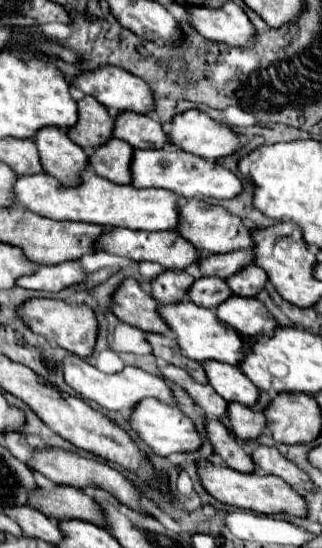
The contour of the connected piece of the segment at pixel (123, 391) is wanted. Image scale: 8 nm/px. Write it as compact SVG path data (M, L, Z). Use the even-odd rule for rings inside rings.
M68 355L62 361L62 369L64 369L64 381L82 397L88 401L96 401L100 407L104 409L114 409L114 411L130 411L140 399L144 397L154 397L160 401L172 401L172 393L166 385L166 381L162 377L156 377L152 373L146 373L138 367L124 367L120 373L108 375L102 373L100 369L92 367L90 363L86 363L82 357L76 355Z

